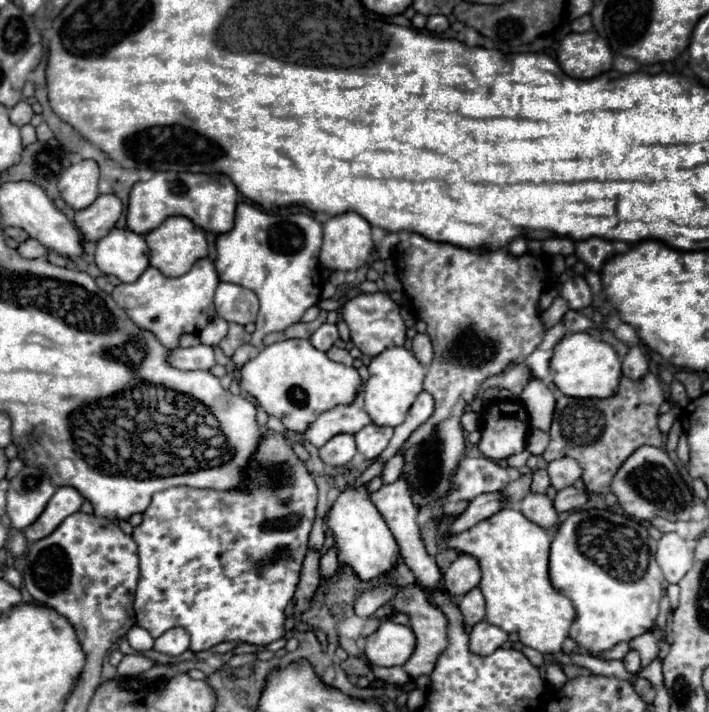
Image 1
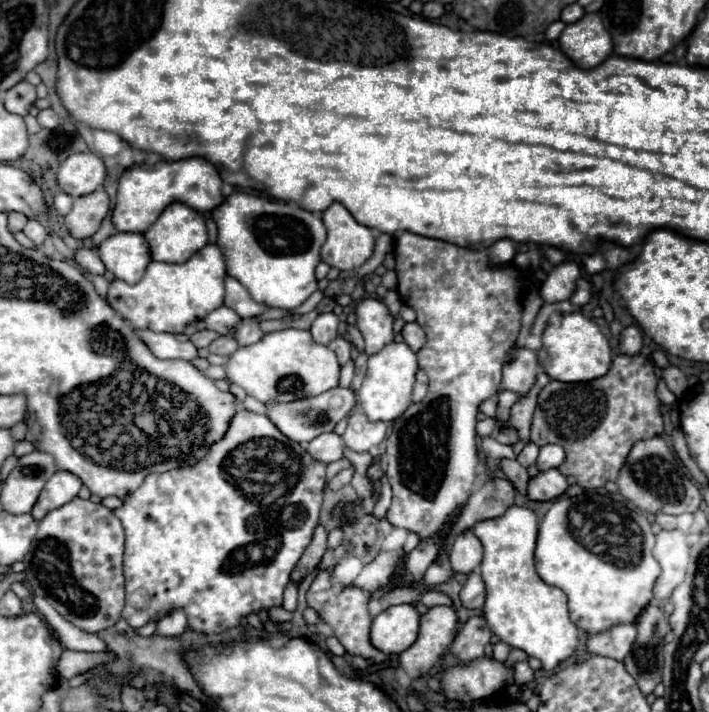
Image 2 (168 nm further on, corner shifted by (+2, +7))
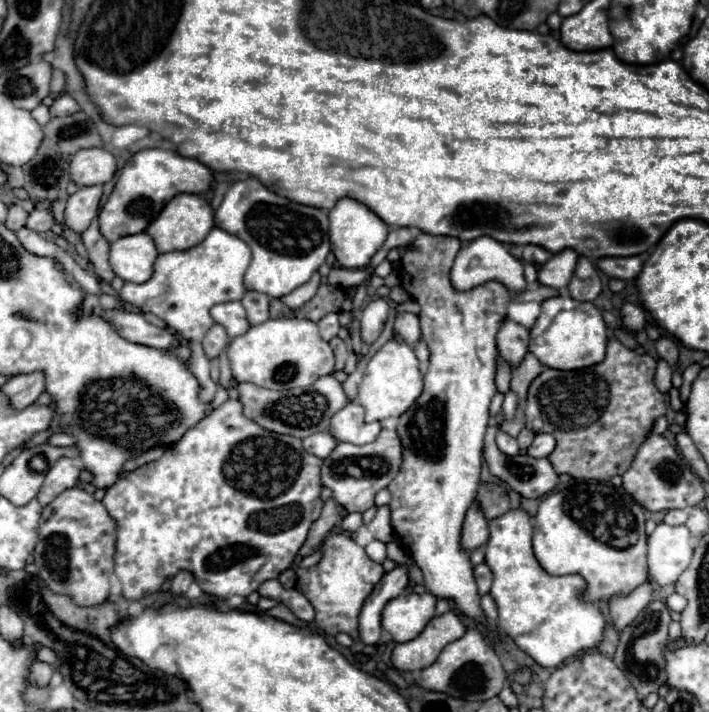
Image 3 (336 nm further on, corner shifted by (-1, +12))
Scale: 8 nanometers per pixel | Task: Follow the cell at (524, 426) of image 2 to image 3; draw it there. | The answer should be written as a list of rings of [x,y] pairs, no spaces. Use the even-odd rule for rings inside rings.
[[[529,352],[527,356],[525,356],[525,360],[517,366],[517,368],[513,368],[511,372],[513,372],[513,380],[511,380],[511,390],[519,396],[519,400],[527,400],[527,392],[529,392],[529,386],[531,386],[531,382],[543,372],[543,364]]]

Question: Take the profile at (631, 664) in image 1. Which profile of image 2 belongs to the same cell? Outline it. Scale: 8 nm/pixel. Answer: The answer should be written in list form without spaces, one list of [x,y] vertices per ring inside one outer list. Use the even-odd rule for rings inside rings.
[[[634,623],[614,625],[608,631],[592,635],[586,643],[586,653],[582,653],[578,659],[584,661],[592,655],[604,655],[604,657],[612,657],[616,661],[624,661],[624,657],[632,651],[634,641],[636,641]]]

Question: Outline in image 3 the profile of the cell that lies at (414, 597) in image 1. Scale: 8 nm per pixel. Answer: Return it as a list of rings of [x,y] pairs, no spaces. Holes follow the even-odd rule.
[[[455,612],[435,616],[425,630],[411,642],[397,644],[393,650],[393,666],[401,672],[423,670],[433,664],[439,652],[453,640],[465,634],[465,626]]]

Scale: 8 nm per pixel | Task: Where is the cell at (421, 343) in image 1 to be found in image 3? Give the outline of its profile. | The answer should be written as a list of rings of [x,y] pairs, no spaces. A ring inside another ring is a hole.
[[[403,312],[403,314],[397,314],[397,320],[395,320],[395,330],[397,334],[409,344],[409,346],[415,346],[421,338],[421,328],[419,328],[419,318],[415,314],[409,314],[409,312]]]

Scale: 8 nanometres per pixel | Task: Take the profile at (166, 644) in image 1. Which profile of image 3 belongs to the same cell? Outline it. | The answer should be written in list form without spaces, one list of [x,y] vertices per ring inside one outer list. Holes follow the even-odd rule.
[[[179,572],[171,582],[171,594],[173,596],[185,596],[191,582],[193,582],[193,576],[189,572]]]

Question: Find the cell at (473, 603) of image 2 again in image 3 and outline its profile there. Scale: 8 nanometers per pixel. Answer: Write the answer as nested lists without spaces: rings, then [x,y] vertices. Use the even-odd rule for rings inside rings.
[[[479,564],[473,568],[473,574],[475,574],[475,582],[477,582],[477,588],[479,588],[479,594],[487,594],[489,588],[491,588],[491,570],[487,564]]]

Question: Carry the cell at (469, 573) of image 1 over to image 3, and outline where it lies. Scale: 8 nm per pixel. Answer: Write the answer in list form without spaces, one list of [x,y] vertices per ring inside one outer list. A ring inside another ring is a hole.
[[[473,504],[467,510],[465,522],[463,522],[463,532],[461,532],[461,546],[467,552],[473,552],[481,546],[485,546],[489,540],[489,528],[487,528],[487,520],[485,516],[481,516],[481,510],[477,508],[477,504]]]

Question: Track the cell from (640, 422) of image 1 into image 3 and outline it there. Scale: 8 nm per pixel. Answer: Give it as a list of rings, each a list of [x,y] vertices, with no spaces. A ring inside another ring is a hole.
[[[613,338],[601,364],[575,372],[547,368],[533,380],[525,406],[527,428],[555,436],[557,448],[549,460],[557,474],[607,482],[631,466],[653,422],[667,410],[665,396],[653,384],[655,366],[649,354],[637,354]]]

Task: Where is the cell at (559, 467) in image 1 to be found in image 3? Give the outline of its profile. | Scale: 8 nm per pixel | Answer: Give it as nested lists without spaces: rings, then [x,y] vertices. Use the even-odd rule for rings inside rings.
[[[537,434],[535,440],[533,440],[533,444],[529,446],[527,454],[533,456],[533,458],[547,458],[555,450],[555,444],[557,442],[555,442],[553,436],[549,436],[549,434]]]

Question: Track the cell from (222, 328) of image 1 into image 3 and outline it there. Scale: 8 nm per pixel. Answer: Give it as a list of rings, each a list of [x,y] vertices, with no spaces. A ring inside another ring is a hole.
[[[241,302],[217,304],[211,308],[211,316],[217,324],[221,324],[227,330],[231,340],[249,330],[249,322],[245,318],[245,308],[241,306]]]

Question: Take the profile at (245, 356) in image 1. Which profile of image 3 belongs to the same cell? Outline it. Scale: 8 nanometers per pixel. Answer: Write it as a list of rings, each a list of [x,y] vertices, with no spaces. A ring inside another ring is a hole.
[[[251,290],[251,292],[245,292],[241,304],[247,310],[249,326],[259,326],[265,320],[269,320],[269,296]]]

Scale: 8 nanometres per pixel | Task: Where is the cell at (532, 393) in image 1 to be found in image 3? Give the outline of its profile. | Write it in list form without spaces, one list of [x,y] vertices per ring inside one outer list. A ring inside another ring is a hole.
[[[507,318],[497,332],[497,348],[509,366],[519,366],[529,352],[529,330]]]

